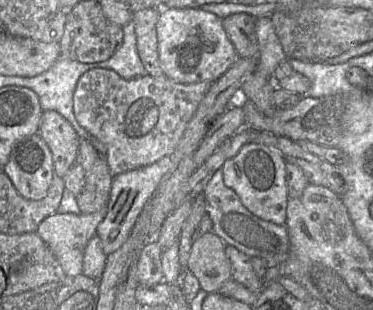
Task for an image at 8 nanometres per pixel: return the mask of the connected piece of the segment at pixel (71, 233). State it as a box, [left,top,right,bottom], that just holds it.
[36,206,107,276]

